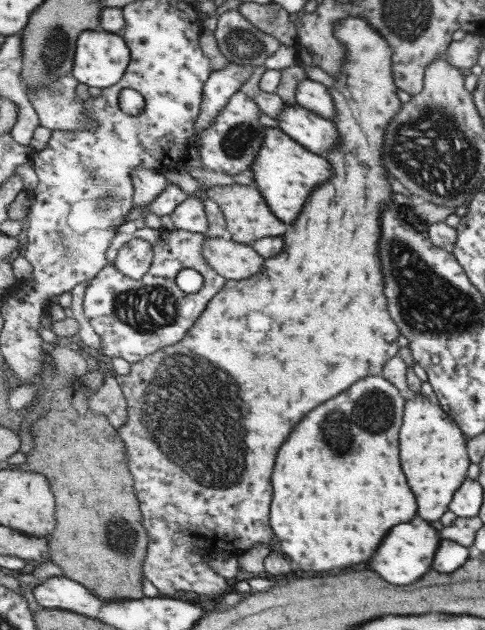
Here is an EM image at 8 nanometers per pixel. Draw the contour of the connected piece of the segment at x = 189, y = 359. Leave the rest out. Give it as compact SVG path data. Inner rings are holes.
M347 16L342 19L335 27L335 34L339 36L348 51L348 61L344 63L343 71L334 77L335 87L330 89L331 96L337 104L337 115L333 121L339 130L340 141L342 141L339 146L341 151L324 156L333 165L332 178L321 187L317 186L317 191L313 193L313 199L309 199L309 203L305 203L305 211L301 213L301 219L297 219L297 223L293 225L295 235L283 237L287 241L287 245L295 245L295 247L287 247L281 252L281 255L266 260L264 269L259 274L252 275L251 278L241 281L228 280L224 289L209 302L204 311L205 315L201 314L189 335L186 335L175 345L164 347L156 351L155 354L148 355L144 361L132 364L128 374L116 375L128 399L128 412L130 413L127 425L121 427L119 431L129 447L129 451L127 451L129 467L135 475L137 495L141 499L141 511L145 515L145 529L149 532L151 539L149 557L147 557L144 567L144 577L151 581L160 595L169 593L169 597L173 597L175 591L195 591L199 595L207 593L207 597L218 598L232 590L232 583L224 582L221 575L217 575L215 569L211 569L207 559L213 554L221 553L221 551L227 551L237 557L255 546L271 543L271 539L274 544L278 543L277 539L273 539L276 532L273 531L270 517L274 498L272 475L275 471L275 459L279 455L281 443L287 441L293 427L309 411L313 411L321 403L337 397L339 393L347 391L360 379L381 375L388 360L400 353L397 339L401 337L402 333L387 309L389 303L385 297L385 277L383 277L383 269L381 269L381 257L377 253L379 241L381 241L381 213L390 203L395 202L393 187L389 183L389 171L384 166L381 167L381 161L384 160L385 131L387 131L391 119L400 114L403 107L401 99L397 95L399 89L394 79L394 51L385 36L370 26L366 19L360 17ZM195 547L203 548L203 552L195 552L193 550Z

